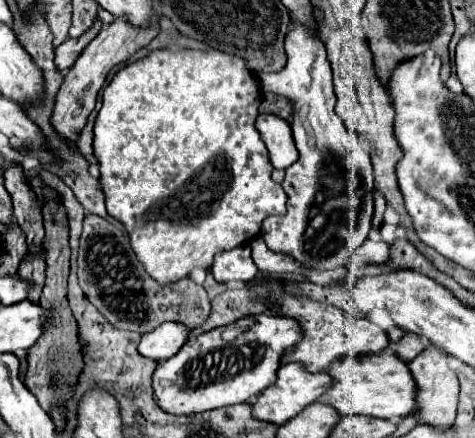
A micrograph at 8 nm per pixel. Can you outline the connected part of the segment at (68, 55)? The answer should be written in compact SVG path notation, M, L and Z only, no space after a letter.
M98 20L88 32L86 32L86 36L80 36L80 38L68 38L64 44L60 44L58 48L56 48L56 68L64 74L74 62L76 62L76 58L82 54L82 50L86 48L86 44L100 32L100 28L102 28L102 22Z

